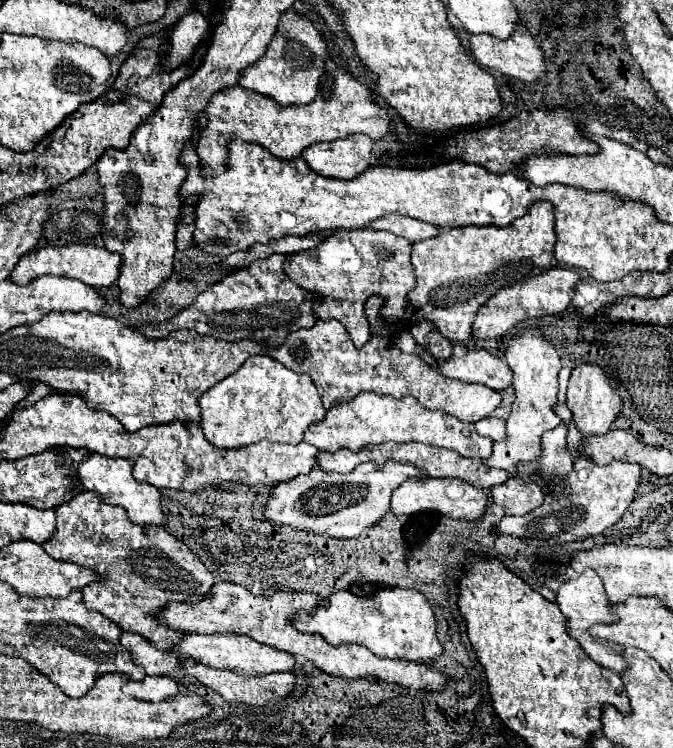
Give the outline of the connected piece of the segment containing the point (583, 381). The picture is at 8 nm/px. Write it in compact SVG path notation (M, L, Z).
M579 364L573 370L571 380L569 380L565 406L573 412L573 420L575 420L577 428L585 436L591 436L591 434L605 434L611 428L611 424L615 422L615 418L621 412L623 400L615 392L613 384L609 384L609 376L599 364Z

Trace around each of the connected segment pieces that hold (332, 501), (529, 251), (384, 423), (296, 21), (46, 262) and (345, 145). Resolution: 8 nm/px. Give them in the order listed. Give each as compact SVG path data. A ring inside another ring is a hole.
M389 460L381 470L375 464L361 464L349 474L327 474L311 470L291 482L279 482L273 486L269 500L263 508L263 516L273 526L289 526L295 530L307 530L317 534L329 534L333 538L349 540L357 538L363 528L373 526L379 518L389 512L389 500L393 488L403 484L407 478L423 478L415 466Z
M535 202L523 218L517 218L507 228L461 226L413 244L411 264L419 278L417 286L407 296L405 312L419 312L419 316L429 318L441 336L451 342L465 342L471 336L471 324L477 310L501 286L535 276L535 268L537 274L541 274L557 266L553 256L553 222L553 206L549 206L549 202ZM411 305L415 310L411 310Z
M363 392L361 396L355 396L349 404L329 408L321 422L307 428L303 440L325 452L337 452L339 448L349 448L357 452L365 444L383 442L423 442L431 446L451 448L461 456L469 458L489 458L493 446L489 438L483 438L475 432L473 424L461 424L457 418L447 416L445 412L423 408L417 400L413 400L413 396L393 400L391 396L377 396L375 392Z
M293 8L283 12L277 32L271 38L267 52L255 64L241 70L239 86L275 98L281 106L309 104L317 96L325 62L329 58L325 40L307 16L293 16Z
M67 244L67 246L47 246L39 250L31 250L29 254L21 256L17 266L13 268L9 280L17 284L29 284L31 280L53 274L53 276L67 276L67 278L77 278L89 286L111 286L117 276L119 276L119 266L121 266L121 256L115 252L109 252L99 246L89 246L89 244Z
M353 134L343 140L311 144L301 156L321 176L351 180L369 168L371 150L373 140L369 136Z

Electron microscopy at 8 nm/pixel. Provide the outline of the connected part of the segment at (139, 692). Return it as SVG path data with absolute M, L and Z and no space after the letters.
M145 676L143 680L129 680L125 694L137 700L159 702L177 694L177 681L169 676Z

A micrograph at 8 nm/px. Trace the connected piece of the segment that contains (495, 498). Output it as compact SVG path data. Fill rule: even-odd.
M509 478L505 484L489 490L491 502L499 506L509 516L523 516L533 508L543 504L543 490L535 482L525 482L521 478Z

